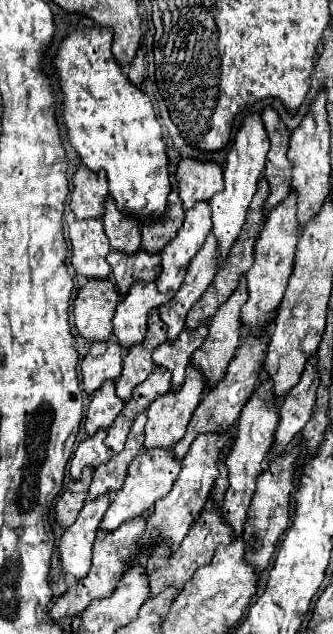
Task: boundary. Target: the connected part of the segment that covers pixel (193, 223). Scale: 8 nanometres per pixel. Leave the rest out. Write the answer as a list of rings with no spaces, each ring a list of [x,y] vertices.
[[[196,201],[192,209],[186,211],[184,223],[178,229],[176,237],[160,251],[162,255],[162,273],[156,279],[160,291],[176,293],[182,285],[190,259],[198,253],[200,243],[206,241],[206,235],[212,231],[210,203]]]

